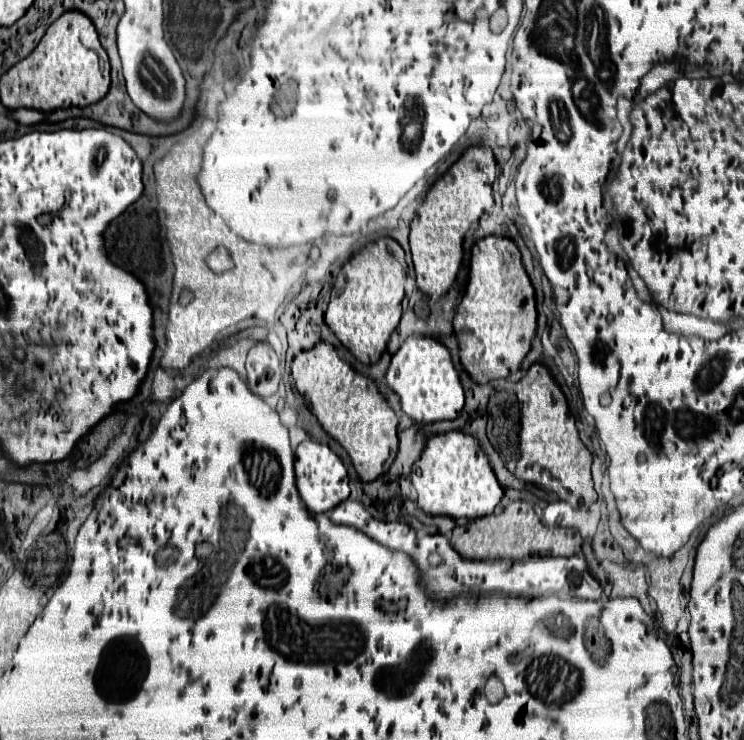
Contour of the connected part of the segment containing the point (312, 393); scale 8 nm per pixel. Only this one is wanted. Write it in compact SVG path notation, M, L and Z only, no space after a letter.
M319 342L311 350L299 352L291 370L297 390L311 402L311 412L317 416L323 430L349 452L359 478L363 482L371 482L371 474L379 474L381 462L391 460L391 452L395 458L399 444L399 416L387 406L375 382L357 374L327 342Z

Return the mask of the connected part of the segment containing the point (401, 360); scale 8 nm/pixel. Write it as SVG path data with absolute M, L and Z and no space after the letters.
M411 336L411 340L405 340L401 344L399 352L391 358L387 384L399 396L403 412L417 424L455 420L465 402L463 388L451 362L449 350L441 342L425 336Z

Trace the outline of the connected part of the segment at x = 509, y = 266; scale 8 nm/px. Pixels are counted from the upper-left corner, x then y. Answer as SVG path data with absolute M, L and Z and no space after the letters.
M485 236L477 240L471 248L471 266L469 266L469 282L463 294L463 300L457 308L453 320L453 332L459 342L459 358L463 368L477 384L487 384L491 380L507 378L519 372L523 358L531 350L531 338L537 326L537 312L535 312L535 290L529 282L529 276L521 264L519 248L501 236Z

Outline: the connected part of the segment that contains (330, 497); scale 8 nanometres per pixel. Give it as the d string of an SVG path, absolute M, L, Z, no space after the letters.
M305 440L295 450L295 474L297 474L297 488L301 494L303 504L309 512L319 514L335 508L349 496L349 478L343 462L339 456L329 448L315 440Z

